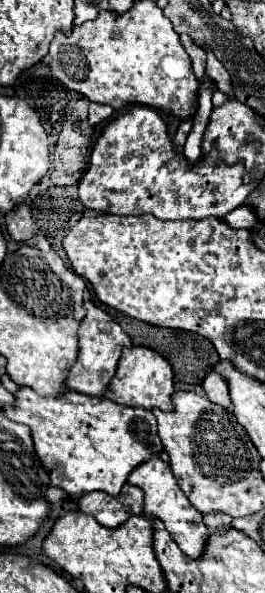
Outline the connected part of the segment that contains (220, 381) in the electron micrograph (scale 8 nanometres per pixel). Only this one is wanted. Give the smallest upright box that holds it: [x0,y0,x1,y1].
[202,371,230,409]

